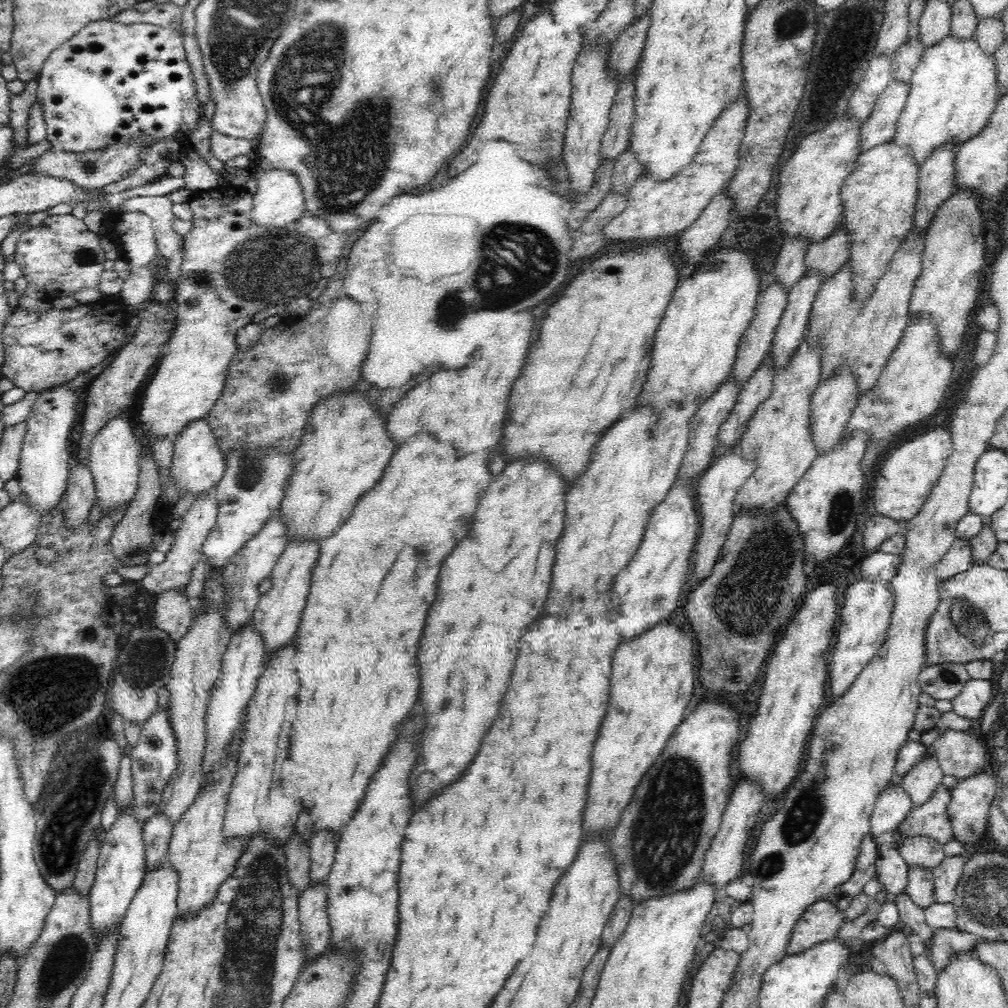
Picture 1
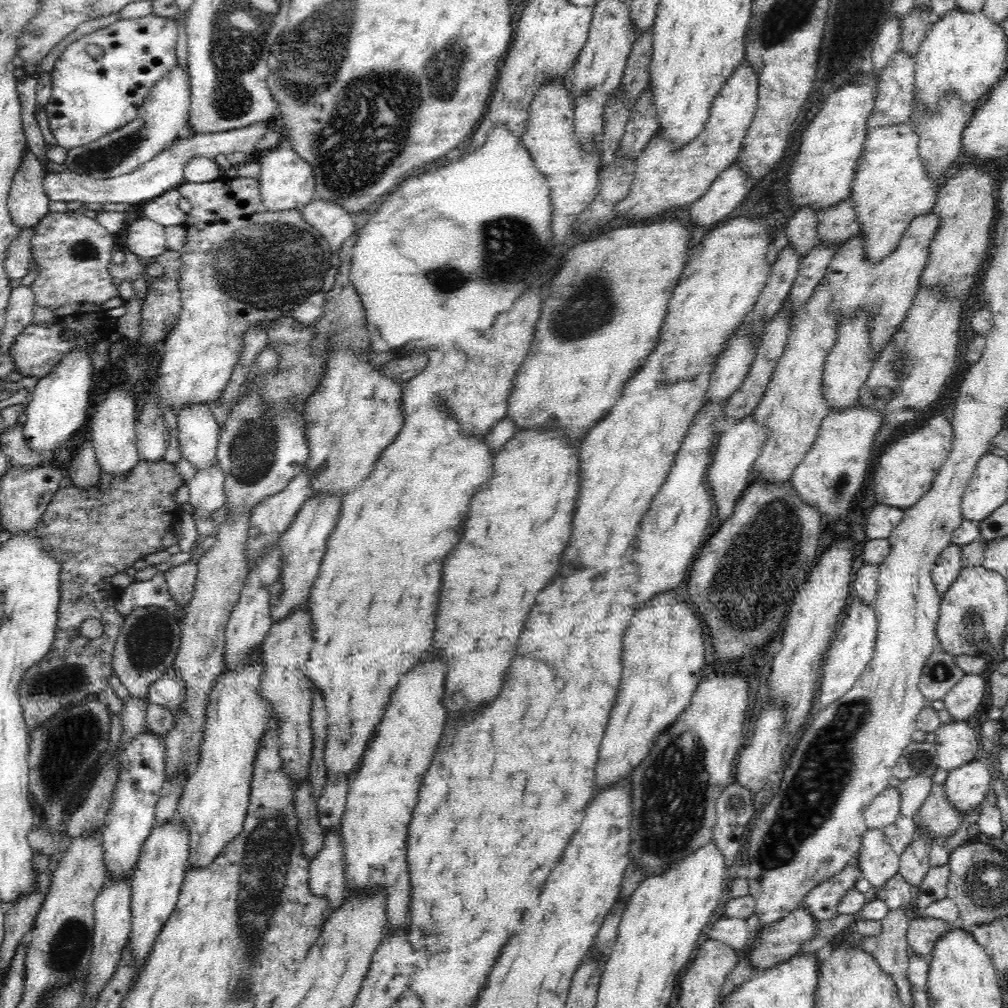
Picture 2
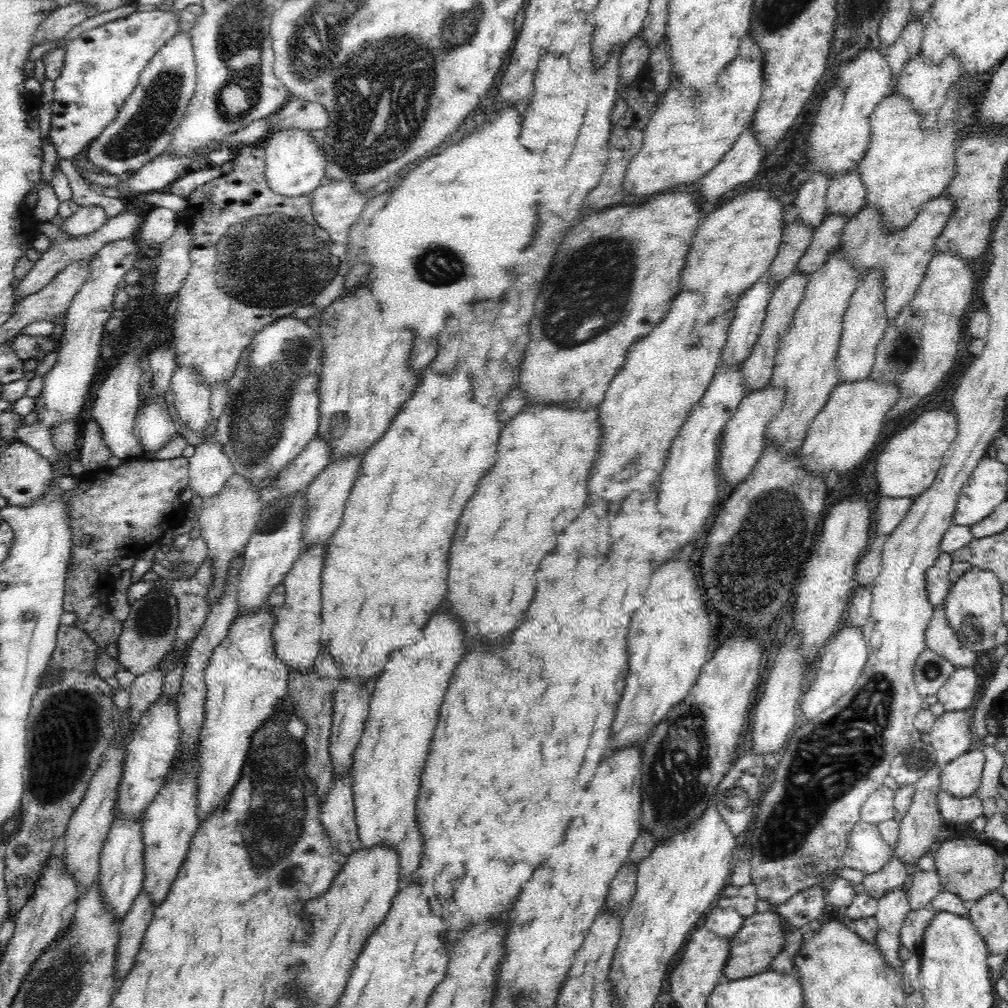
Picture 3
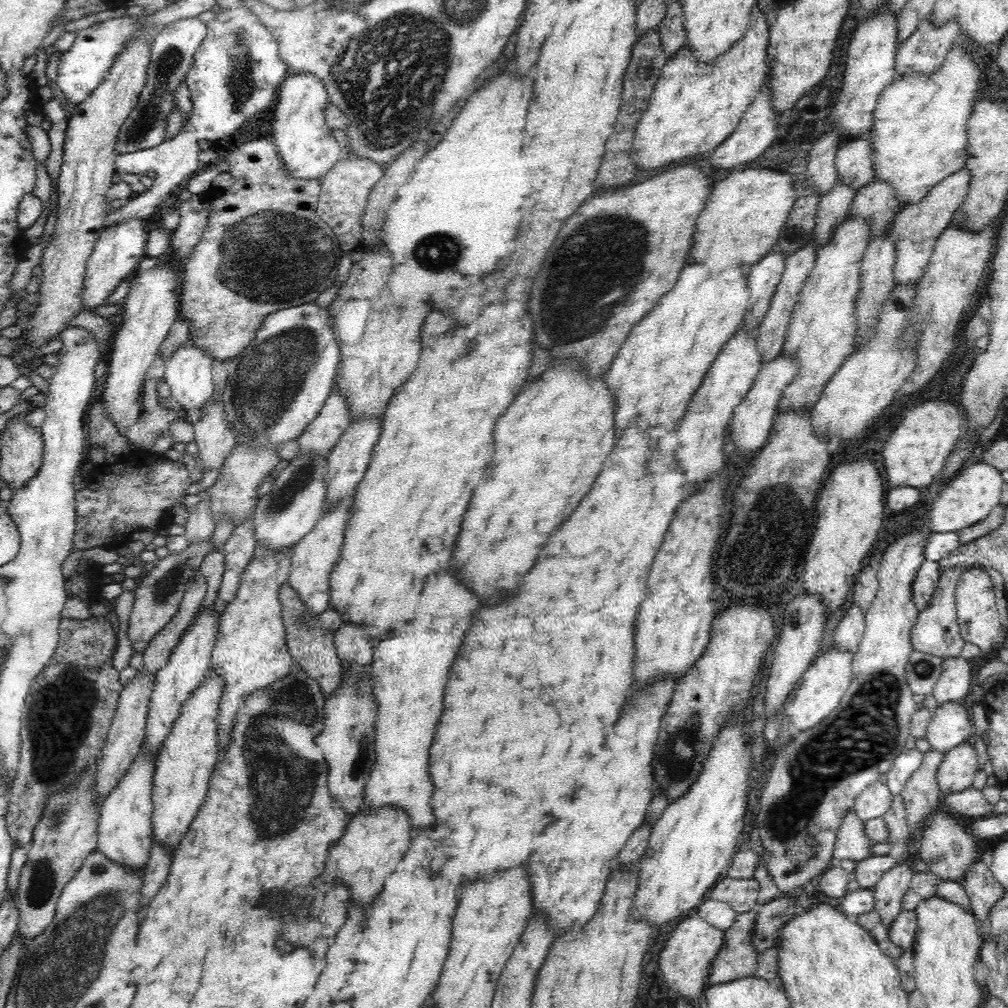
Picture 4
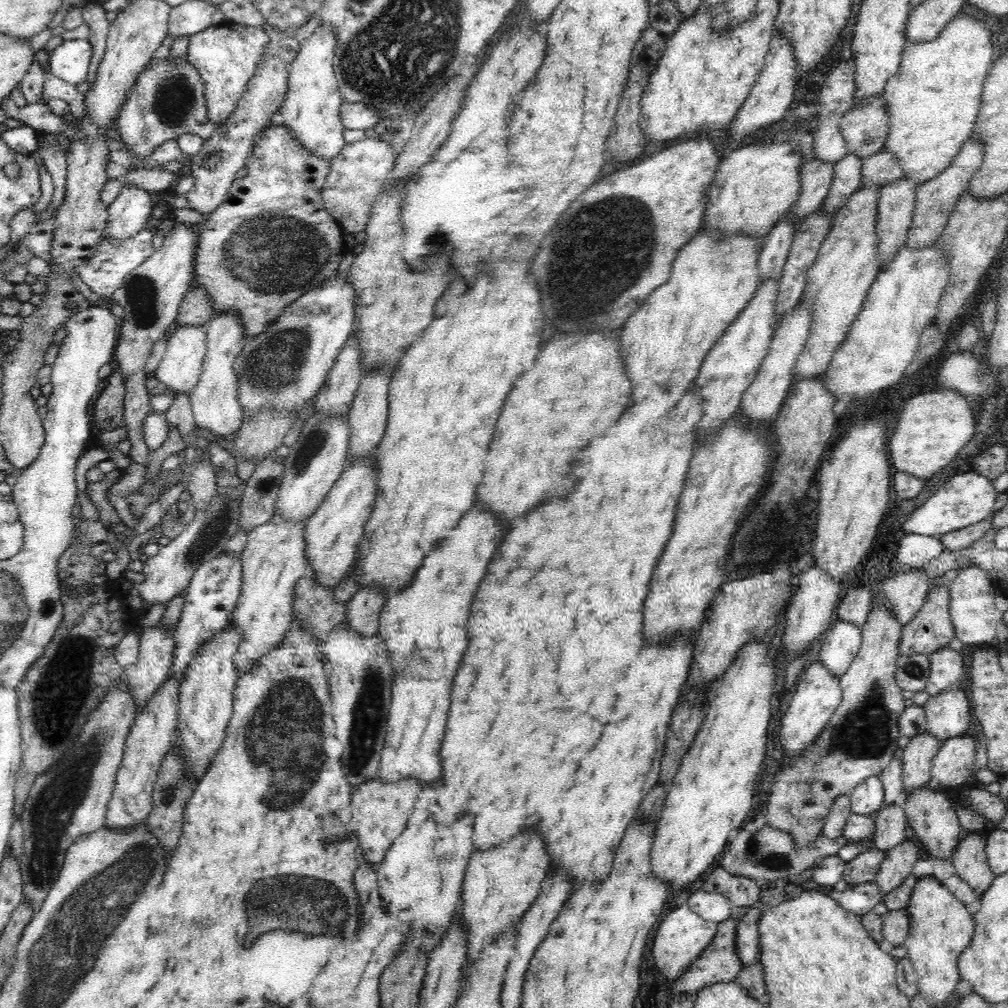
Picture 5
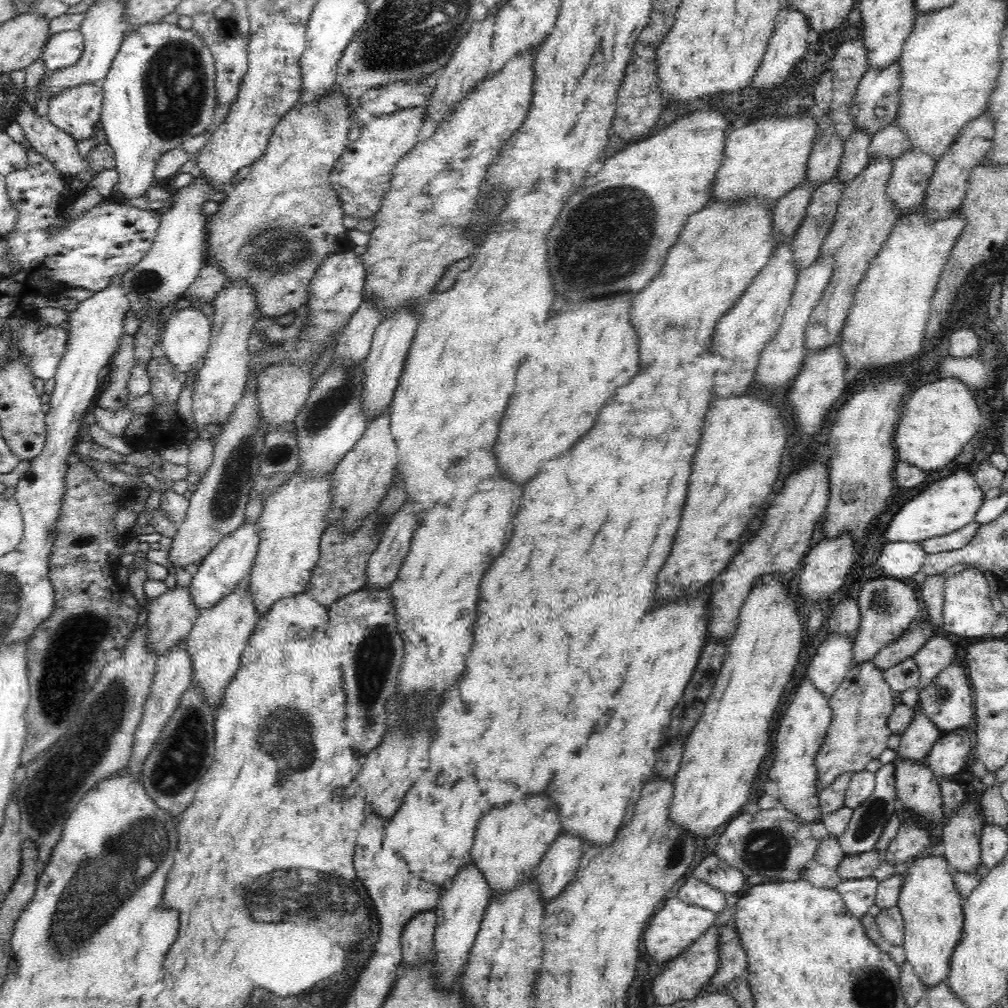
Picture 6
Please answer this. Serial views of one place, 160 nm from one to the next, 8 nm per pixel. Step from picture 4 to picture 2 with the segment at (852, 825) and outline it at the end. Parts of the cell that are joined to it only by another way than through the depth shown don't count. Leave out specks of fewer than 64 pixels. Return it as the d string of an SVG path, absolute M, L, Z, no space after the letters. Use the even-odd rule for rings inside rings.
M868 829L863 834L855 862L859 864L862 877L875 888L884 886L899 872L899 854L894 852L883 830Z

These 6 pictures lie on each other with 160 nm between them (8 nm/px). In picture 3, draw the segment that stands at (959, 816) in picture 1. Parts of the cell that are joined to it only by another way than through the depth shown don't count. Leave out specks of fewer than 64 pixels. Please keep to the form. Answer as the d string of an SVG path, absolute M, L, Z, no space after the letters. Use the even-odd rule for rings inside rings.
M979 746L961 754L941 767L940 786L953 797L963 799L974 795L982 780L984 753Z

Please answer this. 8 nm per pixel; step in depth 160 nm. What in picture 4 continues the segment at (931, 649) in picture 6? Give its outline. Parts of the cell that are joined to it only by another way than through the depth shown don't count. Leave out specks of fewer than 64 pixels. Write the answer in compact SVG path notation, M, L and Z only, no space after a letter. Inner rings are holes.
M956 656L944 659L944 670L933 688L933 696L938 704L961 702L973 687L971 676L972 668L966 658Z

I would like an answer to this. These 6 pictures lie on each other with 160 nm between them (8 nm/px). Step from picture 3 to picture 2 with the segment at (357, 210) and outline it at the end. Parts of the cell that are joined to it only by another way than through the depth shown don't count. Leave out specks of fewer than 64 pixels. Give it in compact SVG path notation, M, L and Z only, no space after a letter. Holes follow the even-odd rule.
M312 200L301 210L304 221L328 241L329 249L332 250L332 267L340 266L340 247L356 231L355 215L346 212L338 204L321 200Z

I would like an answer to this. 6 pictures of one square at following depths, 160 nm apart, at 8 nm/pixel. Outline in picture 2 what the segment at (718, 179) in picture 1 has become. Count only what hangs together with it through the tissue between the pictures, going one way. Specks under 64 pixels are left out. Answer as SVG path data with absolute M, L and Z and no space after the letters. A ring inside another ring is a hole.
M744 60L720 89L719 96L712 103L706 126L686 148L682 148L680 152L669 152L669 144L663 142L659 134L651 138L638 155L630 194L616 205L615 212L634 222L654 222L666 218L664 214L670 214L704 197L716 178L737 162L749 124L754 118L757 102L757 78Z

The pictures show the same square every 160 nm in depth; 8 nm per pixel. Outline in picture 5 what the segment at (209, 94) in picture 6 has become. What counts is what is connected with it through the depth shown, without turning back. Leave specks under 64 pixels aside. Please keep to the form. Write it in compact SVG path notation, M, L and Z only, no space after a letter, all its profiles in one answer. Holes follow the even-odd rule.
M187 55L177 59L169 56L161 61L156 60L158 58L152 57L142 76L136 79L137 83L133 84L132 92L128 92L128 102L124 104L124 110L116 122L121 143L131 154L141 158L139 169L143 169L144 162L156 146L176 140L182 134L196 134L208 140L216 129L216 125L208 126L208 122L204 122L203 82L197 76L196 69L189 64ZM124 186L116 200L108 205L108 223L104 242L116 246L120 242L138 237L149 227L152 212L152 200L144 188Z

